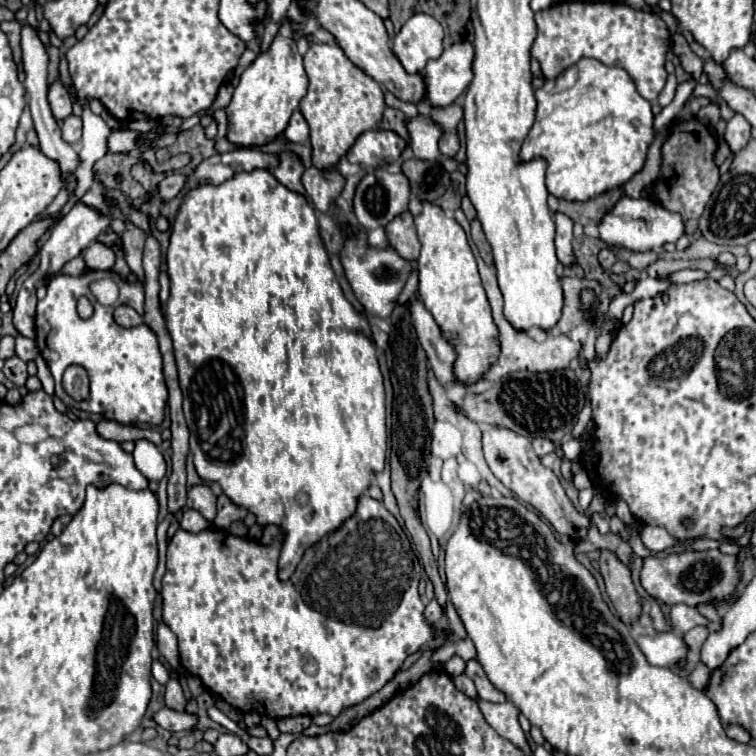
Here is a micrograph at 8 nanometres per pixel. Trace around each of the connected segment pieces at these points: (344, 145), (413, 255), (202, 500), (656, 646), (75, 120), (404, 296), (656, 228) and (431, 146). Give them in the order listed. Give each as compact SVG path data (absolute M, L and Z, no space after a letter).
M312 43L304 55L304 69L310 79L308 93L300 101L300 111L310 125L312 163L318 169L334 167L348 153L356 137L376 129L386 109L382 87L360 71L338 45Z
M410 211L400 213L386 225L388 243L396 249L396 253L408 261L418 259L420 255L420 241L416 237L416 227Z
M194 485L188 489L186 507L200 511L208 521L212 521L216 515L216 497L208 485Z
M672 631L656 633L654 637L640 635L636 639L636 643L638 643L640 651L646 655L648 663L658 665L658 667L678 669L680 663L686 659L686 653L688 653L684 639Z
M70 115L62 121L62 139L66 143L76 143L82 137L82 119L76 115Z
M414 270L409 276L402 293L399 295L397 302L399 305L407 303L418 289L418 270Z
M624 195L600 219L598 233L600 233L600 239L610 247L616 245L616 247L624 247L628 251L654 251L654 249L664 247L666 243L676 243L678 237L684 235L684 221L680 215L666 211L658 203L652 203L644 197L632 199L632 197Z
M418 115L414 119L408 119L408 131L410 131L410 147L418 159L438 159L438 139L442 135L442 129L430 121L428 115Z

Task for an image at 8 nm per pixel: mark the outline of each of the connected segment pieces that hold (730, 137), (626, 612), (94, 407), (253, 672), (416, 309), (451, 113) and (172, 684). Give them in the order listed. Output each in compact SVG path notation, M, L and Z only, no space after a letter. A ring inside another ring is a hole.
M736 113L726 127L726 141L730 145L730 151L740 151L740 147L744 147L744 143L748 143L750 139L750 123L744 119L744 115Z
M608 549L600 551L598 565L618 617L622 617L626 625L630 625L640 617L640 599L636 595L636 589L630 577L630 569Z
M84 271L82 275L56 275L48 283L48 293L36 303L36 345L48 363L48 369L56 381L56 397L64 401L66 407L74 407L86 413L100 413L106 419L132 425L150 423L160 425L164 421L164 411L168 403L168 389L162 373L162 355L158 349L156 333L148 325L138 325L132 329L120 327L112 313L118 305L130 305L140 315L144 315L144 285L140 281L128 283L116 271ZM110 277L120 287L120 297L116 305L104 307L90 293L90 283L96 279ZM80 297L88 297L94 315L90 319L80 319L76 313L76 303ZM68 365L80 365L90 377L90 399L74 401L62 389L62 373Z
M360 495L356 503L356 513L348 517L336 531L328 533L324 539L320 539L316 545L312 545L302 561L298 563L296 571L288 581L278 579L278 557L284 543L284 533L278 533L270 545L262 545L258 541L252 541L248 537L236 537L224 529L204 529L200 533L188 533L184 529L178 529L174 537L168 543L166 553L166 573L162 579L162 621L170 627L170 631L178 637L178 651L180 651L180 663L190 673L200 677L202 685L212 691L214 695L228 701L232 707L244 711L244 713L258 713L268 715L274 719L284 719L292 715L318 715L328 713L336 717L342 709L356 705L364 699L368 699L372 693L380 691L400 669L402 661L416 651L422 651L426 647L438 649L448 641L448 631L436 631L426 619L424 619L424 603L418 595L418 583L422 577L422 567L418 557L412 551L412 545L394 519L394 515L376 499L368 495Z
M414 301L410 305L410 313L412 313L412 323L416 327L416 333L418 333L418 341L428 355L428 361L432 365L436 379L444 387L458 385L460 381L454 375L454 361L456 361L458 353L456 353L454 345L442 335L438 323L434 321L430 311L420 301Z
M448 105L448 107L432 107L430 117L444 129L444 131L456 131L458 121L462 119L462 107Z
M170 679L166 683L166 707L174 709L174 711L184 711L186 709L186 697L184 697L184 689L178 683L178 679Z

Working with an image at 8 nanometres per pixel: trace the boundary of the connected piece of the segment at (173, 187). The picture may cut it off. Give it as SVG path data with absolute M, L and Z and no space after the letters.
M170 173L168 177L164 177L160 183L158 183L158 189L156 189L156 197L160 201L170 201L174 199L182 189L184 189L184 183L186 183L186 177L182 173Z

